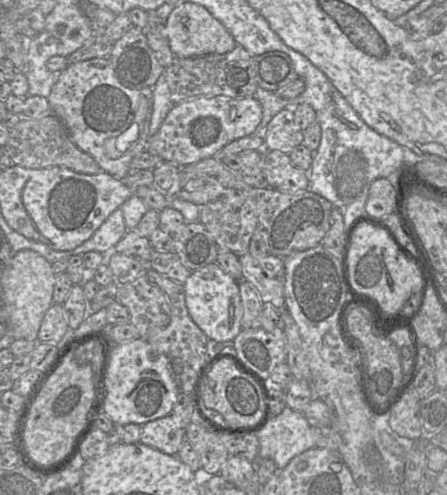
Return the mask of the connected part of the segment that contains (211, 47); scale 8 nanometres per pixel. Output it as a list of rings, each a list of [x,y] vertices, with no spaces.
[[[184,3],[172,10],[164,24],[164,37],[173,54],[185,58],[221,55],[237,45],[226,28],[204,7],[195,3]]]

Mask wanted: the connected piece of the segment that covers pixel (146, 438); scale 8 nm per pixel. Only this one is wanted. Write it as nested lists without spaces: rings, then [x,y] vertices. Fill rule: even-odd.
[[[171,415],[141,425],[140,442],[165,454],[176,455],[185,439],[185,430]]]

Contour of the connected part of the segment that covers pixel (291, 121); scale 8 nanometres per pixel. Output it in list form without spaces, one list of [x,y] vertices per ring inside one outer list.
[[[283,109],[268,123],[264,146],[265,150],[289,154],[303,142],[303,130],[295,121],[292,110]]]

